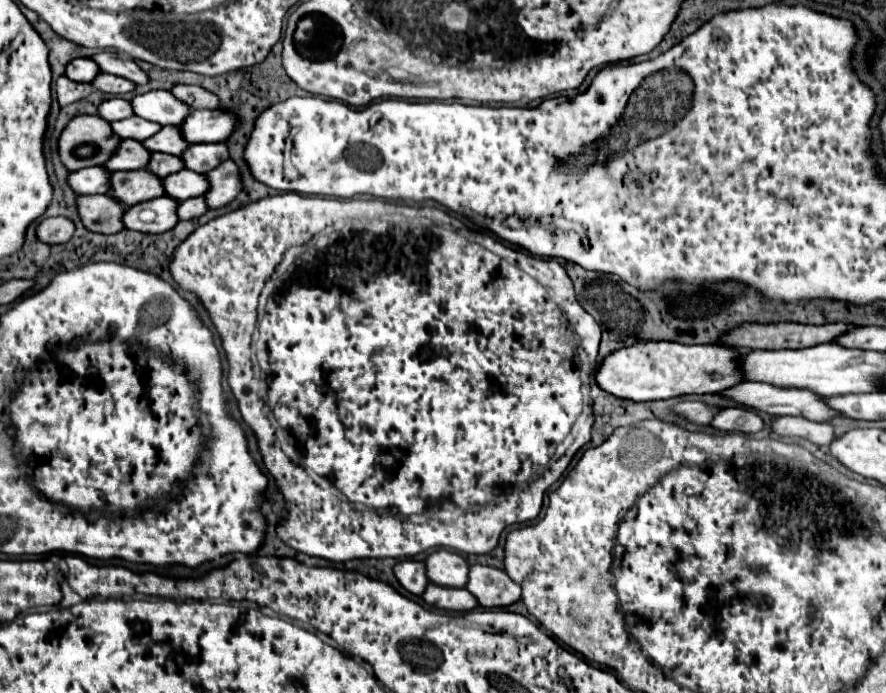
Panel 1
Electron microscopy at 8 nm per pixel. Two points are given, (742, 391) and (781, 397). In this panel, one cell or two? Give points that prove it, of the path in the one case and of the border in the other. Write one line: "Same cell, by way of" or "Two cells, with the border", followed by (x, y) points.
Same cell, by way of (762, 393)

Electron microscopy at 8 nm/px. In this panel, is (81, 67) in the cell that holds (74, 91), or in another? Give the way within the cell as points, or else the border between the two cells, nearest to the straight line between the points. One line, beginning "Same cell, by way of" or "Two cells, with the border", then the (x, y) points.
Two cells, with the border (64, 75), (66, 75), (70, 80), (75, 80), (76, 82), (92, 83)

